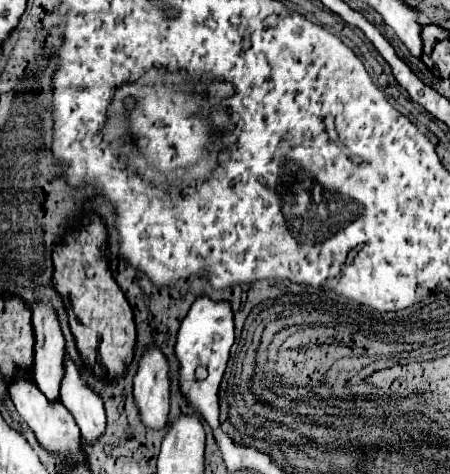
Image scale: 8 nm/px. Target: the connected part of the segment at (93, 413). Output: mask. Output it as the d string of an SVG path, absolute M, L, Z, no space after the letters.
M66 355L66 361L68 365L64 373L64 385L60 389L60 401L72 413L86 443L94 445L104 435L106 411L104 411L102 399L80 379L78 369L68 359L68 355Z

